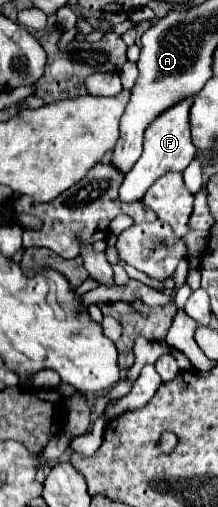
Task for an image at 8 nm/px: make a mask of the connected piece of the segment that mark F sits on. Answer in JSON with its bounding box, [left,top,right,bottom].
[119,95,195,203]

